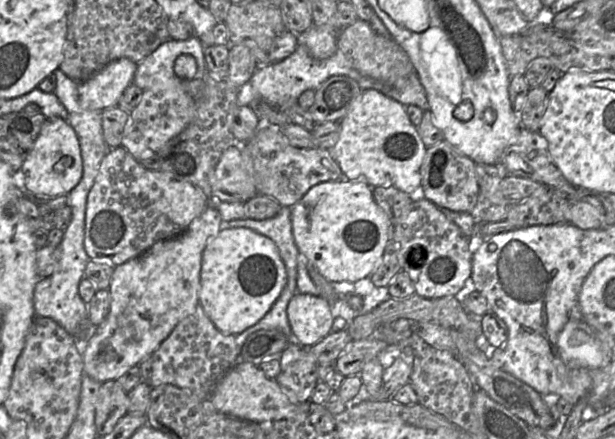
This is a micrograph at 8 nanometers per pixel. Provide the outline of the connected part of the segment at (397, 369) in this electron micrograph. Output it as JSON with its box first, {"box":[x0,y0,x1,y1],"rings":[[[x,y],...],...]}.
{"box":[350,347,412,404],"rings":[[[408,347],[408,349],[402,350],[400,357],[384,368],[382,386],[378,395],[369,395],[363,385],[361,385],[359,393],[352,399],[350,404],[358,404],[363,400],[387,400],[391,398],[398,388],[410,382],[412,360],[412,349]]]}

